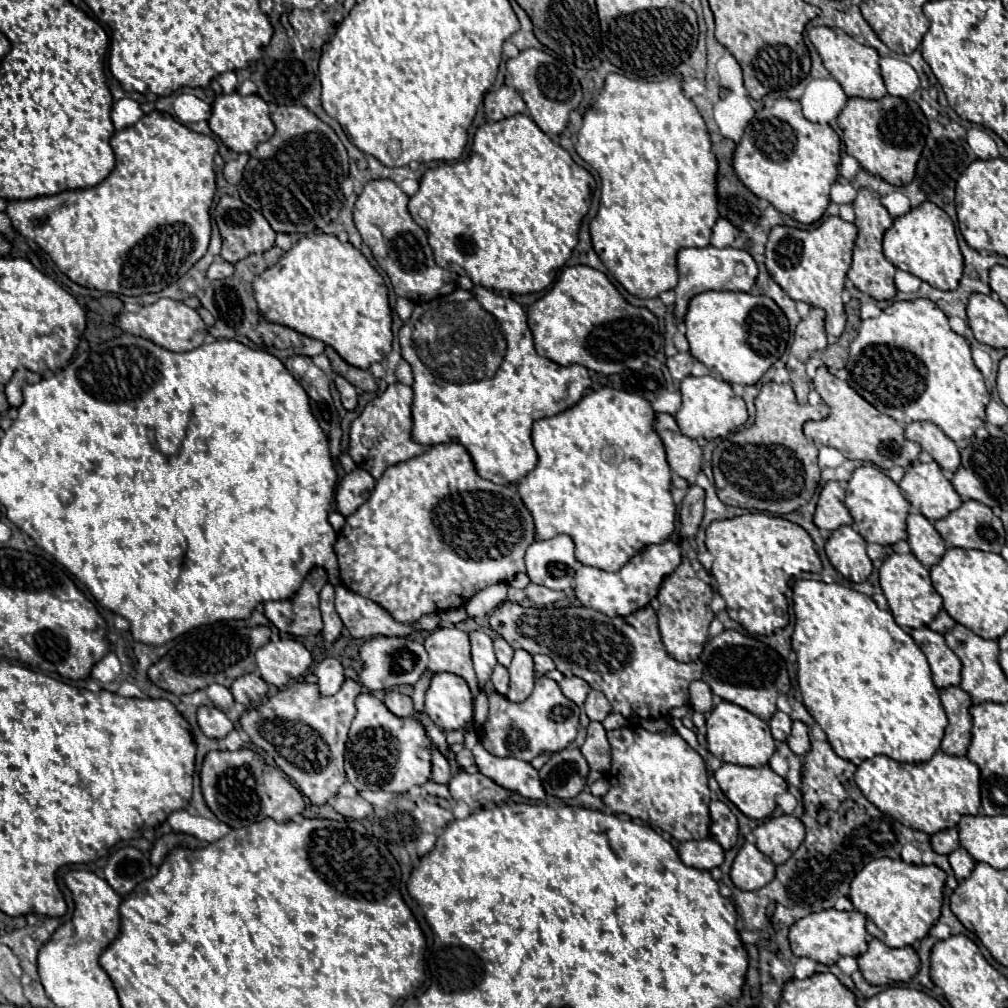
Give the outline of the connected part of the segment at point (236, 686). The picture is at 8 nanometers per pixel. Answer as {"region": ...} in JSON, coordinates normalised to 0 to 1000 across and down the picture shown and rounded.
{"region":[[[243,668],[229,680],[229,688],[233,688],[233,695],[241,697],[243,701],[251,701],[259,697],[265,688],[265,678],[255,668]]]}

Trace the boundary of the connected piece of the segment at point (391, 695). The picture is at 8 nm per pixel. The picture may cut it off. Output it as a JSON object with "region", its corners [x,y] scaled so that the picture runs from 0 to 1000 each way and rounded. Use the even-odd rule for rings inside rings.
{"region":[[[394,684],[384,686],[384,688],[382,688],[380,697],[382,697],[382,699],[384,699],[384,703],[386,703],[390,709],[394,709],[394,711],[408,711],[408,709],[412,709],[408,691],[406,691],[404,688],[394,686]]]}

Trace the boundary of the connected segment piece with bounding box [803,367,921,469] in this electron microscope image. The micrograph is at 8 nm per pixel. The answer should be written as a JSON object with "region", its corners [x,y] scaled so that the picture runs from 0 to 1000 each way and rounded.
{"region":[[[813,364],[807,374],[807,384],[814,392],[814,396],[822,402],[822,412],[814,418],[801,418],[797,422],[799,434],[807,436],[811,441],[828,443],[840,455],[864,457],[874,465],[884,465],[888,461],[900,465],[910,457],[914,443],[896,432],[896,422],[886,418],[882,412],[870,408],[862,402],[854,392],[850,392],[840,378],[830,376],[820,368],[820,364]]]}

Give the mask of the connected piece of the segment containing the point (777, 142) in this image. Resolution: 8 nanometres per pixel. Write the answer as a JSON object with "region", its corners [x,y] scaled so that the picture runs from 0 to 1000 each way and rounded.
{"region":[[[773,98],[761,108],[761,118],[745,120],[729,146],[727,168],[735,182],[753,197],[761,197],[773,211],[803,223],[814,217],[822,203],[822,188],[830,180],[834,138],[822,126],[805,122],[789,98]]]}

